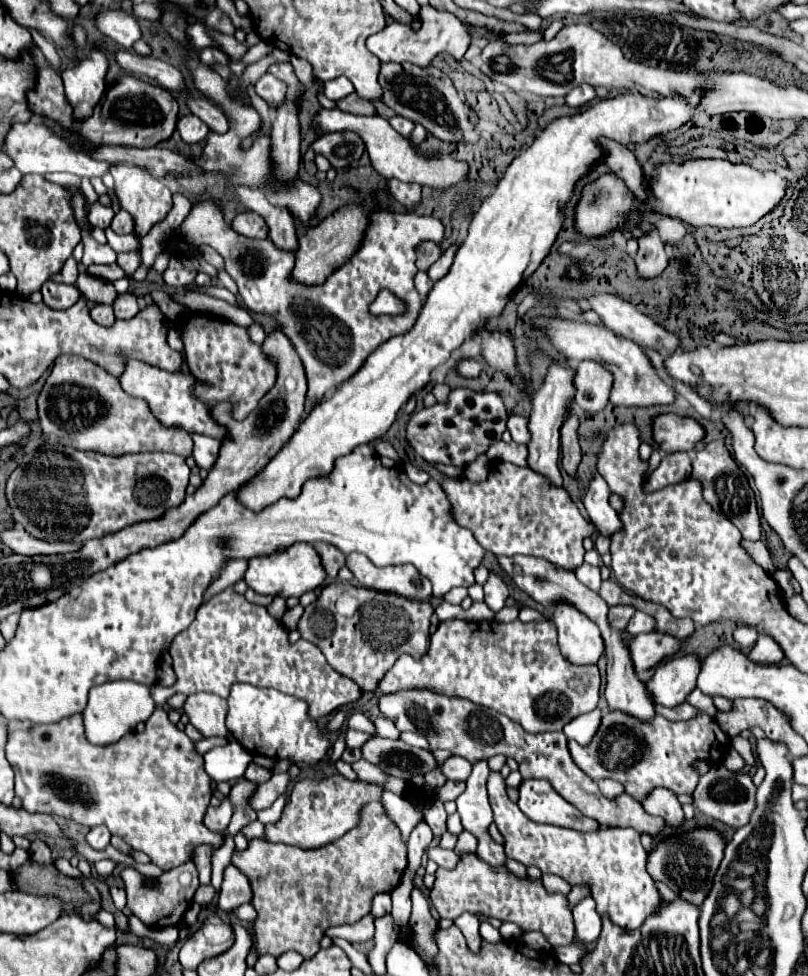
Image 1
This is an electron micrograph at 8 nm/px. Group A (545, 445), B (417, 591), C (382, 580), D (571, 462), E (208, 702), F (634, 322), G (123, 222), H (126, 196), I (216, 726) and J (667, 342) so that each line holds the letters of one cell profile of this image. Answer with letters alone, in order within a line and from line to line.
A
B C
D
E I
F J
G
H

